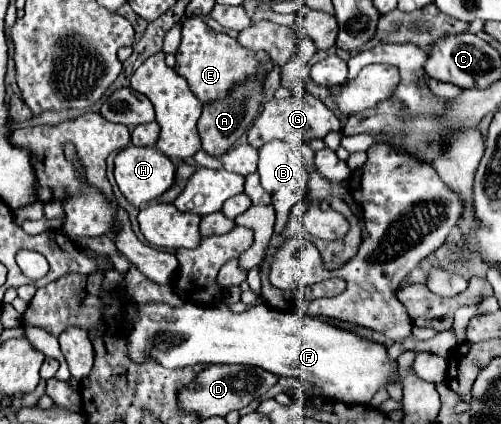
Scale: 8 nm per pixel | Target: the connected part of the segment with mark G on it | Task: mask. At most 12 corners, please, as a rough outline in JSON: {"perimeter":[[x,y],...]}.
{"perimeter":[[311,93],[271,99],[247,131],[261,149],[299,145],[341,131],[339,117]]}

